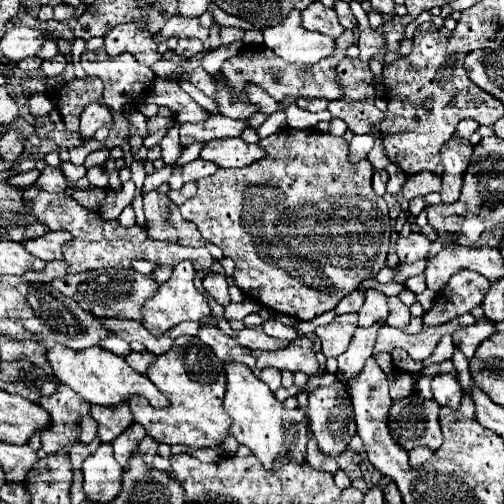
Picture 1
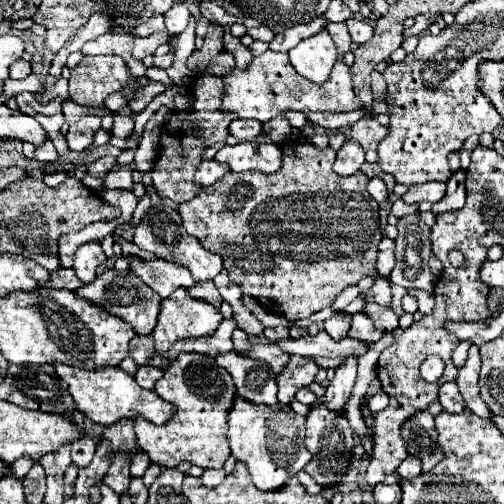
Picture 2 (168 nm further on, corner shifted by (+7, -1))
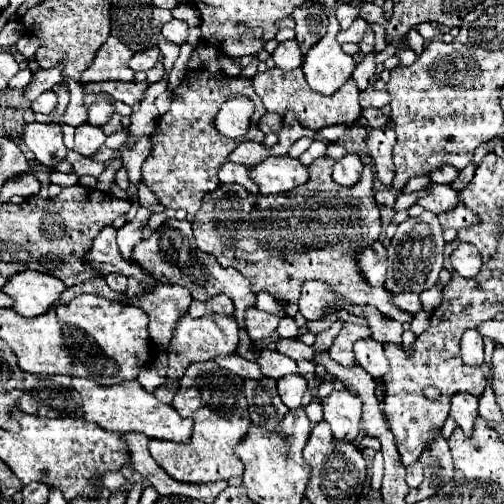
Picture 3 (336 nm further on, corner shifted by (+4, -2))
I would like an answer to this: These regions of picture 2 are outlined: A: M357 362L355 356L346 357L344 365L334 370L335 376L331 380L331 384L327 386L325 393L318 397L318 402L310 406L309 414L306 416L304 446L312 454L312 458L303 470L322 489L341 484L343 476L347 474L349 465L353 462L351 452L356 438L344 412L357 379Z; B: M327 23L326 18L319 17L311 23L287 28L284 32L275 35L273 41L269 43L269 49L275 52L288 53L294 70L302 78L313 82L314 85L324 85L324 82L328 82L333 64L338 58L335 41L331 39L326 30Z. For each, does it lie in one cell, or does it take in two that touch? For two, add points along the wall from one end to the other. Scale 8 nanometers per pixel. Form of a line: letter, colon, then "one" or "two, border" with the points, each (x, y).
A: two, border (317, 404), (323, 404), (333, 412), (343, 415)
B: two, border (325, 27), (301, 39), (288, 53)

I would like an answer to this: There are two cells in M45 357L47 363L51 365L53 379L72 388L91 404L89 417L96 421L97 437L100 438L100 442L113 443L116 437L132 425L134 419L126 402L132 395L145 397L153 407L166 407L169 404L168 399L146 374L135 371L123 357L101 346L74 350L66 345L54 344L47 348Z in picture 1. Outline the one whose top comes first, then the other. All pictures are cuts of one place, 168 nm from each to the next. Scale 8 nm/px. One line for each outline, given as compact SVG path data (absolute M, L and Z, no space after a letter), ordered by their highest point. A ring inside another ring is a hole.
M54 344L51 348L47 348L45 357L47 363L51 365L53 379L72 388L91 405L117 405L127 401L132 395L145 397L153 407L166 407L169 404L168 399L146 374L135 371L123 357L101 346L74 350L66 345Z
M126 401L109 406L91 405L89 417L96 421L97 437L103 443L113 443L134 422Z

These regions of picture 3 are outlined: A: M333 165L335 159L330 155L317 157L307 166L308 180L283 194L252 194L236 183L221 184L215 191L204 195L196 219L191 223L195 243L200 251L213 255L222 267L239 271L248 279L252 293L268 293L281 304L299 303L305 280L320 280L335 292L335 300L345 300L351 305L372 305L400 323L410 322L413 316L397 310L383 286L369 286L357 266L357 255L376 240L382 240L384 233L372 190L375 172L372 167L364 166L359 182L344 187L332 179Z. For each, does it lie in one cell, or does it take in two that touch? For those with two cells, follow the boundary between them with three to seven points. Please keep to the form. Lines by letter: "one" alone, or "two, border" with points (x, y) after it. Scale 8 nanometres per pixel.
A: one

